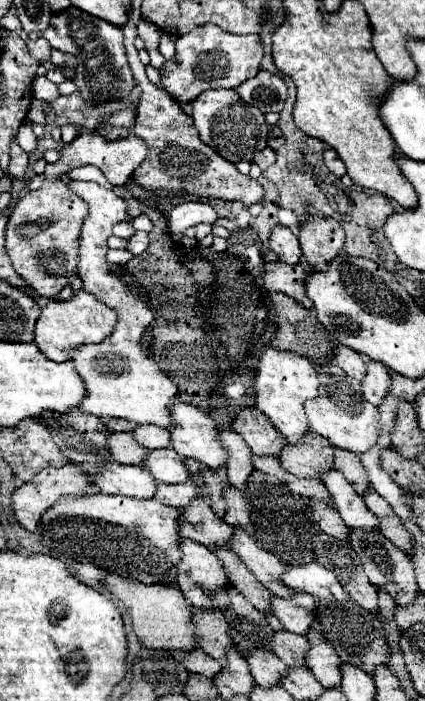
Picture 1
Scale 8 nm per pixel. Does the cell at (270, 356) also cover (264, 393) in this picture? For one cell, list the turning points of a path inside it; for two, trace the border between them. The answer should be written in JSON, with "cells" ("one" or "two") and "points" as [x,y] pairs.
{"cells":"one","points":[[263,389]]}

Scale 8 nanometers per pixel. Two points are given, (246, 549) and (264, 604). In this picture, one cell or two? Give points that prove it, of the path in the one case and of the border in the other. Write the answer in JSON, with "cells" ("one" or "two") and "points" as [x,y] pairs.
{"cells":"two","points":[[228,548],[228,550],[233,551],[233,553],[236,553],[241,558],[241,561],[269,589],[272,595]]}

